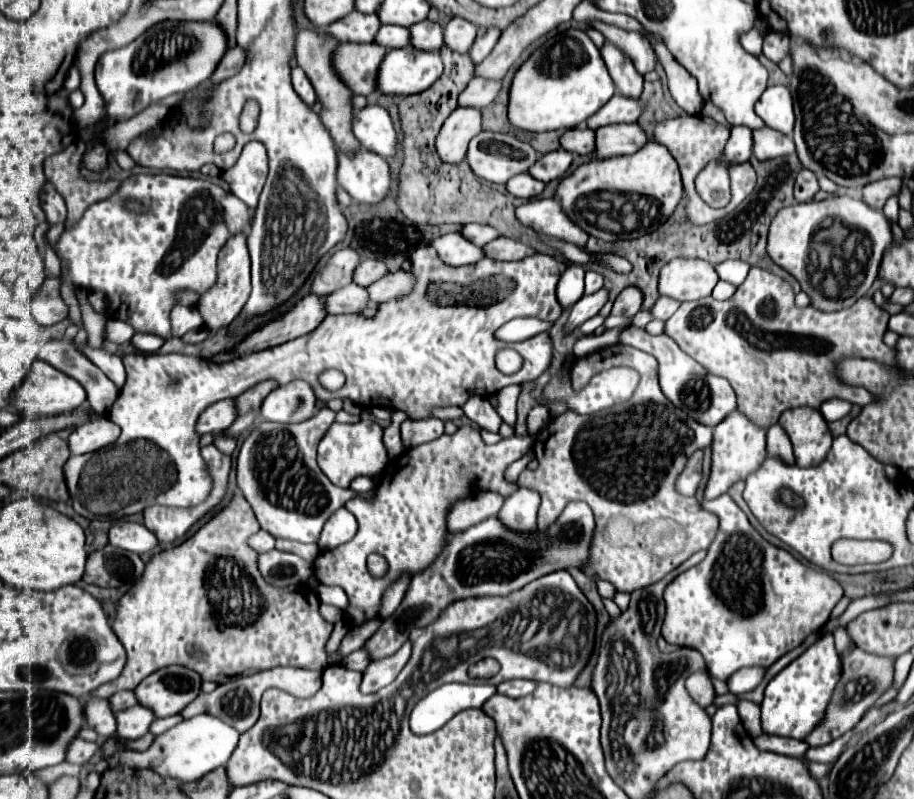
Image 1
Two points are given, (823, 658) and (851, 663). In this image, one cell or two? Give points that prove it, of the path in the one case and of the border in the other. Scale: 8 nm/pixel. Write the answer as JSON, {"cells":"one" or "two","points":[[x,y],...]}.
{"cells":"two","points":[[825,714],[834,688],[837,686],[838,680],[840,680],[842,675],[841,658],[838,656],[835,647],[833,633]]}

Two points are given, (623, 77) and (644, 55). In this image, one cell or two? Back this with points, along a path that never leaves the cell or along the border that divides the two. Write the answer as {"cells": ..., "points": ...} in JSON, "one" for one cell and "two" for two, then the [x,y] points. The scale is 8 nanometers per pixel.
{"cells":"two","points":[[606,41],[611,42],[612,44],[614,44],[614,46],[617,46],[634,63],[636,70],[638,70],[638,72],[643,75]]}

